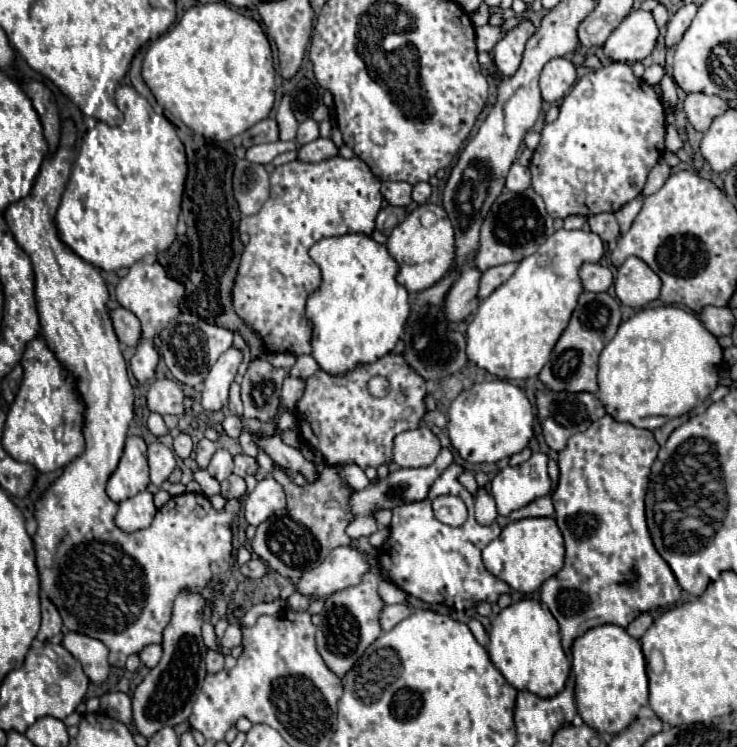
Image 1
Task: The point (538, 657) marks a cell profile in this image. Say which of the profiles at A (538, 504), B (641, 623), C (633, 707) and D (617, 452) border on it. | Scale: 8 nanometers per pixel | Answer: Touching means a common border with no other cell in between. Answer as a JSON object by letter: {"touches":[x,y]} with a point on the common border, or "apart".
{"A":"apart","B":"apart","C":{"touches":[570,666]},"D":{"touches":[557,624]}}

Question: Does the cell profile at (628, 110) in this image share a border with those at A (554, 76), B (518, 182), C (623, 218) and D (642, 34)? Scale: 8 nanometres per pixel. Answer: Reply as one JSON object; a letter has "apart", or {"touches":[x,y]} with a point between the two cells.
{"A":{"touches":[569,91]},"B":{"touches":[530,175]},"C":{"touches":[627,202]},"D":{"touches":[622,62]}}

